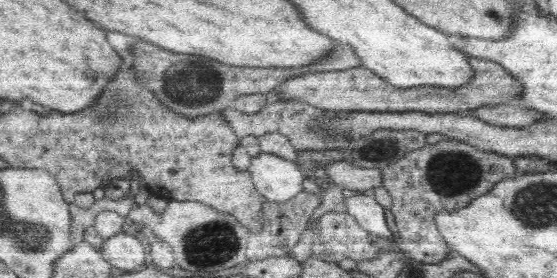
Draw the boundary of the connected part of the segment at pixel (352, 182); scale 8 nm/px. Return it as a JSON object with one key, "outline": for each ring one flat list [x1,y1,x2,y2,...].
{"outline":[[325,161,321,166,325,173,343,189,350,189,357,193,366,189,374,189,382,183,382,173,377,169,363,169,353,163,340,161]]}

